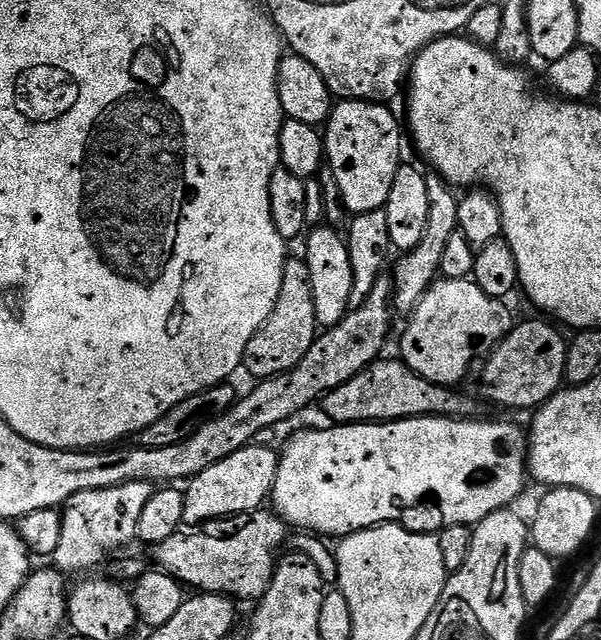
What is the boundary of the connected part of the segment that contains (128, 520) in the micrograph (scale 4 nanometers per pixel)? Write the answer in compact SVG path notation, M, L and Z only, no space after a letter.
M124 482L115 488L99 488L71 496L63 510L59 548L53 553L56 569L89 570L97 562L97 550L117 550L137 536L139 512L151 500L155 486L151 482Z

